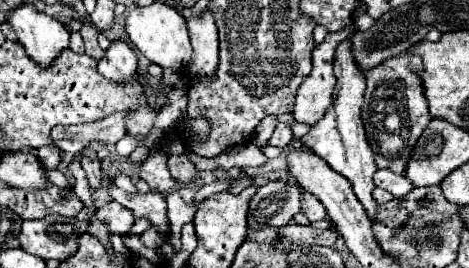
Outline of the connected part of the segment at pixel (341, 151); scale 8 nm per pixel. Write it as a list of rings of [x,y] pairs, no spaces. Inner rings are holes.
[[[351,36],[339,42],[335,50],[335,76],[337,76],[337,86],[333,92],[333,104],[327,108],[325,116],[311,128],[311,134],[303,136],[301,142],[313,150],[317,156],[321,156],[335,172],[345,176],[359,202],[367,210],[367,216],[373,218],[377,212],[377,202],[371,196],[371,190],[375,188],[373,184],[373,172],[377,170],[373,150],[367,142],[365,128],[361,122],[361,106],[363,106],[363,92],[365,92],[365,76],[355,66],[355,60],[351,58]]]

